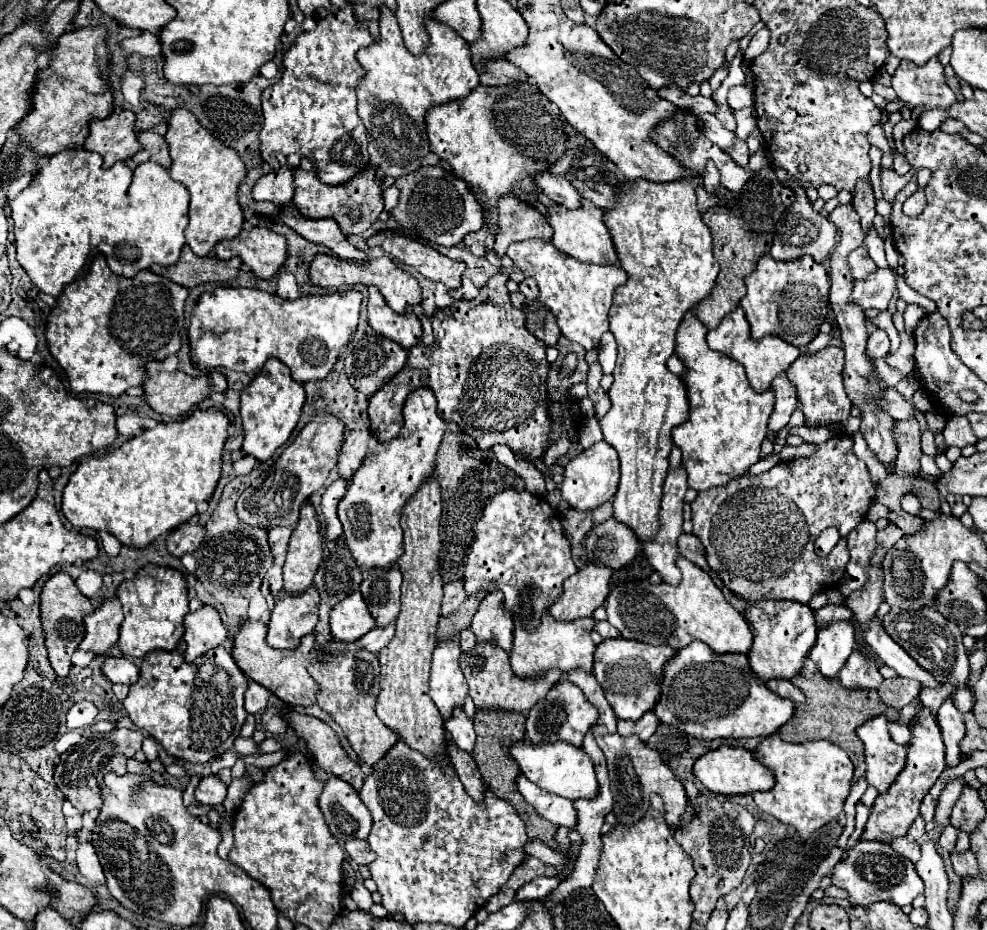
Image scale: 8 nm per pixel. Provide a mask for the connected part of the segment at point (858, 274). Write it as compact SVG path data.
M860 246L860 248L856 248L854 252L850 252L848 264L850 264L852 274L854 274L856 280L860 280L860 278L864 278L864 276L870 276L872 272L878 270L878 266L876 266L876 264L872 262L872 258L868 256L866 246Z

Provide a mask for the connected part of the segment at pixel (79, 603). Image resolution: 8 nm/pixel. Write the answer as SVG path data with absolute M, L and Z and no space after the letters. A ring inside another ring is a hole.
M58 572L58 574L50 576L42 588L40 598L42 598L42 602L40 602L42 628L46 632L46 648L48 648L50 664L58 676L68 676L70 658L72 658L72 652L78 648L78 644L84 638L84 616L92 614L92 604L78 590L74 580L66 572Z

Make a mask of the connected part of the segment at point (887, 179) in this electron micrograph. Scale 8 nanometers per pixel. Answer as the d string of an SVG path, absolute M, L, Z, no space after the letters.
M884 170L880 174L880 178L882 178L882 194L884 194L884 200L886 202L892 202L896 198L896 194L908 184L908 180L912 178L912 174L898 176L894 170Z

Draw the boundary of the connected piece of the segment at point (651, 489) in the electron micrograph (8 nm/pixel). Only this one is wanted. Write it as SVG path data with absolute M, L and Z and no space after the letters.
M682 178L676 182L657 183L639 179L624 186L624 194L618 198L614 210L604 214L606 226L612 234L622 268L628 272L628 282L616 290L614 306L610 308L610 330L618 344L618 360L614 370L614 384L608 390L612 408L600 418L602 434L620 456L620 486L614 496L614 520L632 528L640 542L652 540L658 532L658 510L662 498L662 484L668 474L668 456L672 452L670 430L688 420L688 396L686 384L680 376L672 374L666 366L674 354L676 330L684 314L708 298L716 276L718 264L712 254L712 234L702 221L697 208L696 187L702 178Z

